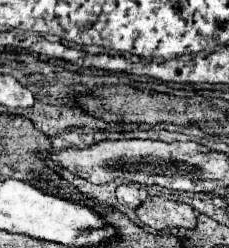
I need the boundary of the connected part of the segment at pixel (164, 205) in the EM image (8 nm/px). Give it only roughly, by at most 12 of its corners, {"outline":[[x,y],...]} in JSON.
{"outline":[[150,196],[138,218],[152,230],[194,228],[188,204]]}

